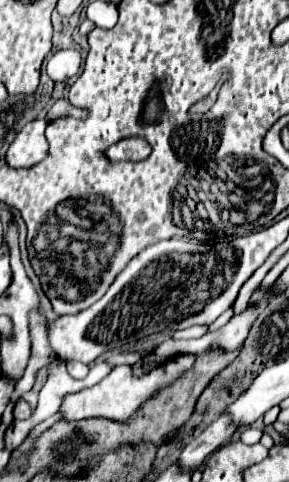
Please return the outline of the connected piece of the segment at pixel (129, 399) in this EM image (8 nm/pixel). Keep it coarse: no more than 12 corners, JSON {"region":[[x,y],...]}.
{"region":[[176,355],[144,377],[120,365],[98,385],[68,395],[66,421],[126,421],[176,381],[194,355]]}

